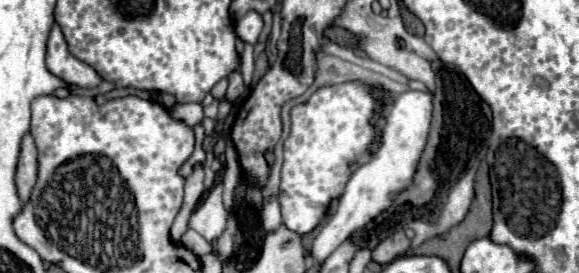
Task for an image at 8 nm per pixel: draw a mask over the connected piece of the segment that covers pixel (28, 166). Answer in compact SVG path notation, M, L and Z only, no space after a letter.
M26 134L20 146L20 158L16 166L16 190L22 202L28 202L30 190L36 184L36 172L38 172L36 156L38 156L38 150L34 146L34 140L30 134Z

